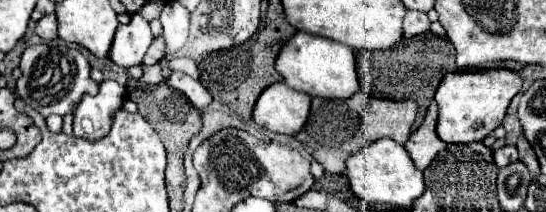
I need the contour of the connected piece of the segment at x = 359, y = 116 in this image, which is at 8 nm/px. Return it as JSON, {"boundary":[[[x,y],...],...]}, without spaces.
{"boundary":[[[358,91],[354,97],[348,97],[348,99],[314,97],[310,117],[306,125],[296,133],[296,139],[328,173],[344,173],[346,157],[350,157],[352,153],[358,153],[372,141],[390,137],[396,143],[404,145],[416,117],[416,109],[418,105],[414,101],[378,99],[378,97],[368,97],[362,91]]]}

